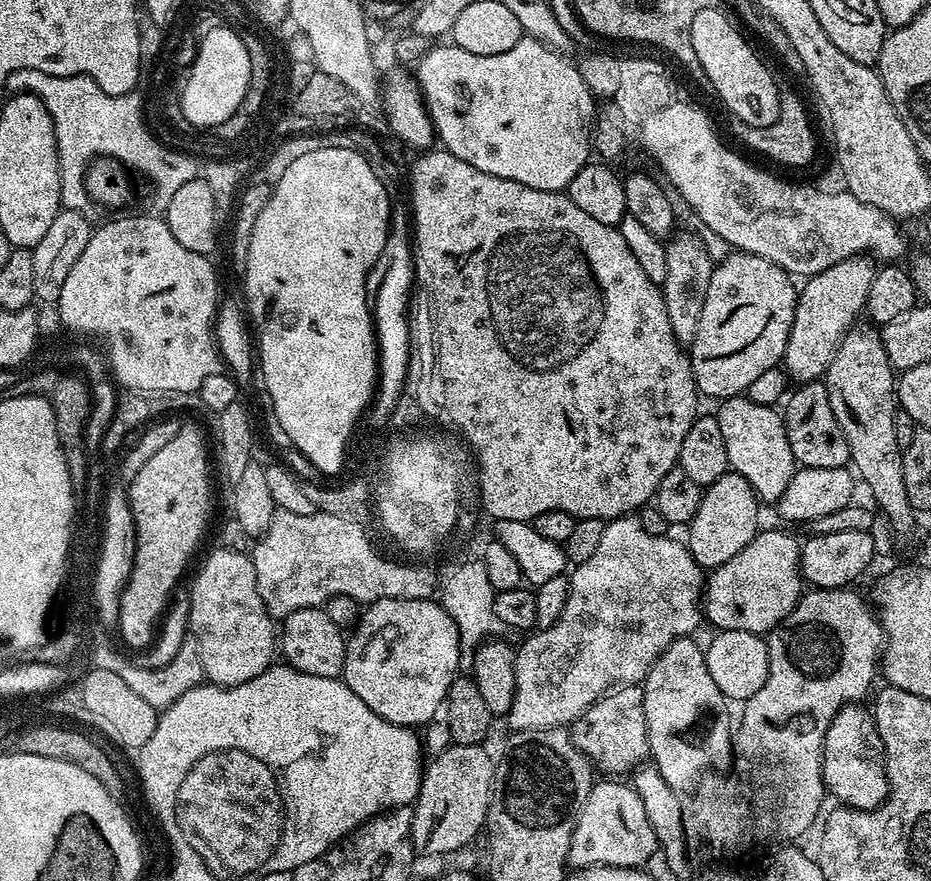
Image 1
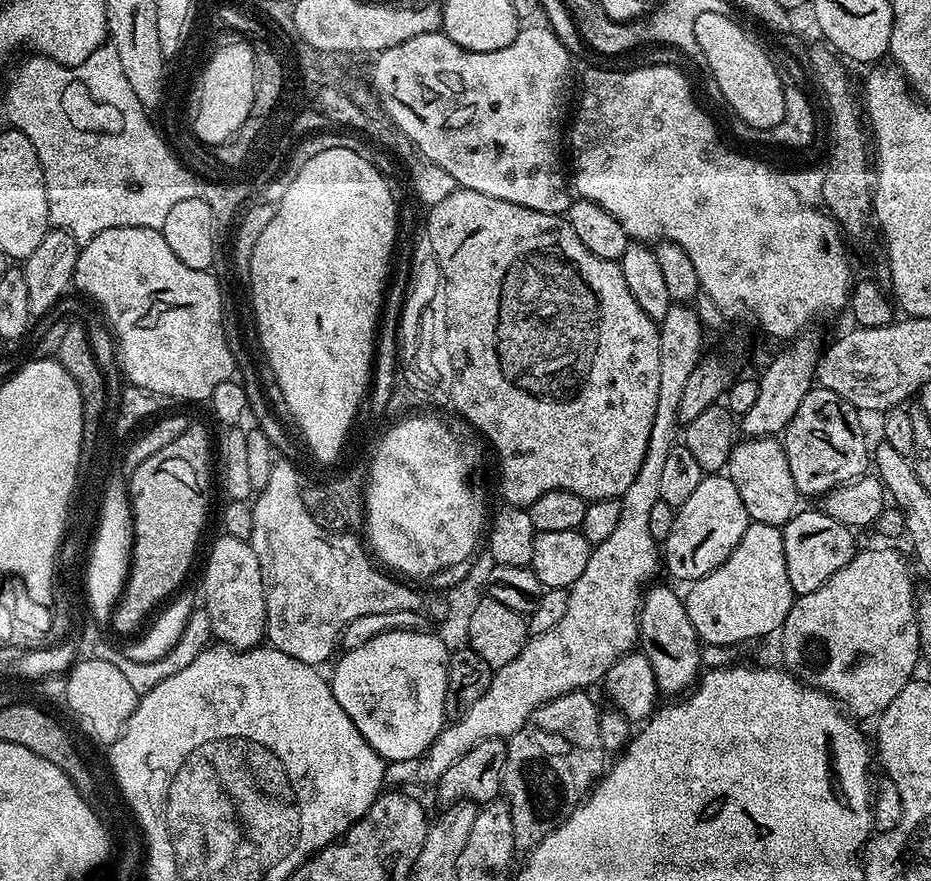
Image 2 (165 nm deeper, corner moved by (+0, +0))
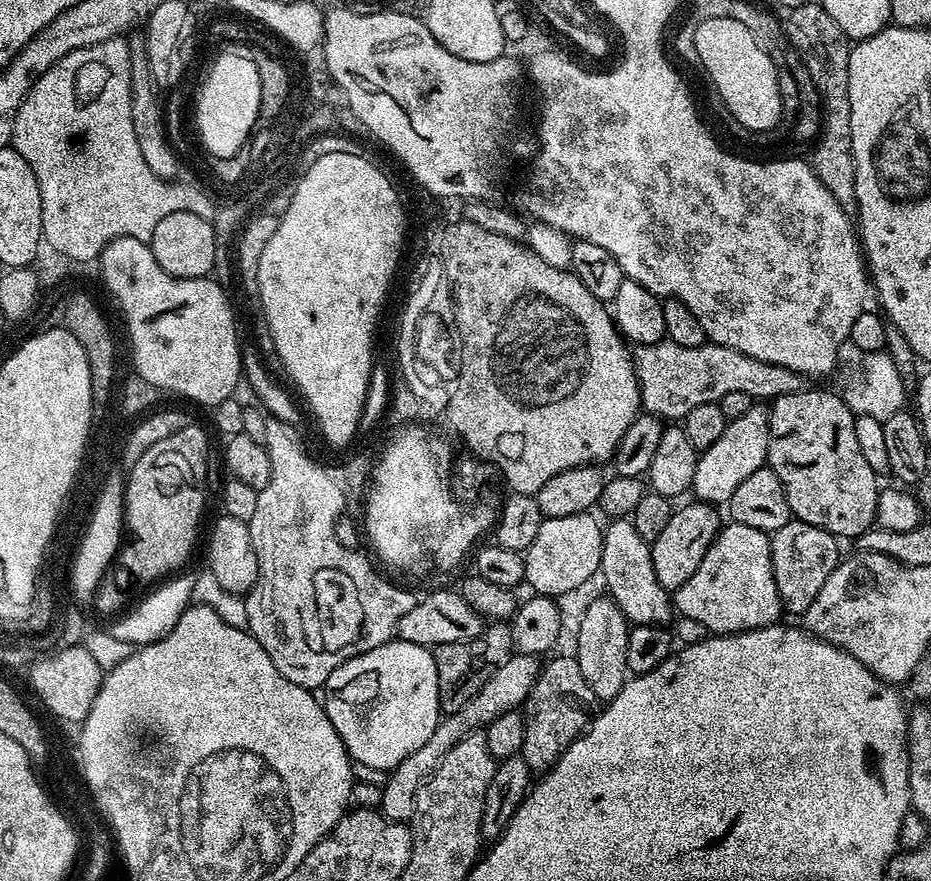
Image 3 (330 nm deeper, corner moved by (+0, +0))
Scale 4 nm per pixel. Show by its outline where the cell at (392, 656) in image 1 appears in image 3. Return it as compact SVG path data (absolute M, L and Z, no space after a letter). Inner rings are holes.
M399 638L388 640L374 650L366 650L346 662L342 662L326 678L322 689L324 713L330 718L338 738L346 746L349 756L364 768L377 768L381 774L397 768L402 758L410 758L414 750L426 746L430 734L442 719L438 698L438 666L433 649Z

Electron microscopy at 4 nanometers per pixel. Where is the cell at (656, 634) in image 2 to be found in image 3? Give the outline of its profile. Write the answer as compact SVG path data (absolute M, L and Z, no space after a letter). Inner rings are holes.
M612 518L607 523L604 528L599 571L599 575L604 576L605 586L608 587L607 595L633 625L667 625L667 620L674 616L674 600L669 589L664 588L654 574L649 541L644 540L638 530L634 530L631 519Z

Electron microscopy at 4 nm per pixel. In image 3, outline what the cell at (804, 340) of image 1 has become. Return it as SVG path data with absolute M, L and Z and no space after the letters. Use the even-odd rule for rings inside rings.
M753 403L746 414L728 421L726 430L722 430L722 438L714 442L714 446L699 453L694 482L691 491L696 492L695 499L713 506L727 505L734 490L754 474L754 470L765 467L768 463L768 413L769 409L763 403Z

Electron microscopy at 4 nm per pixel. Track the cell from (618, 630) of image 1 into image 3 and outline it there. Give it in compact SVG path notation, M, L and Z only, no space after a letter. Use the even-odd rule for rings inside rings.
M512 654L505 664L497 663L492 669L486 686L482 686L482 690L474 694L474 698L470 698L470 702L466 702L462 710L445 715L434 730L434 734L430 734L426 746L414 750L410 758L402 758L398 767L387 773L388 781L380 792L380 804L378 803L379 811L384 813L384 817L401 822L411 821L416 815L418 790L432 777L434 770L446 758L446 754L450 754L450 750L462 737L483 729L502 714L517 711L527 701L534 682L540 677L541 667L541 661L537 657L519 654Z

